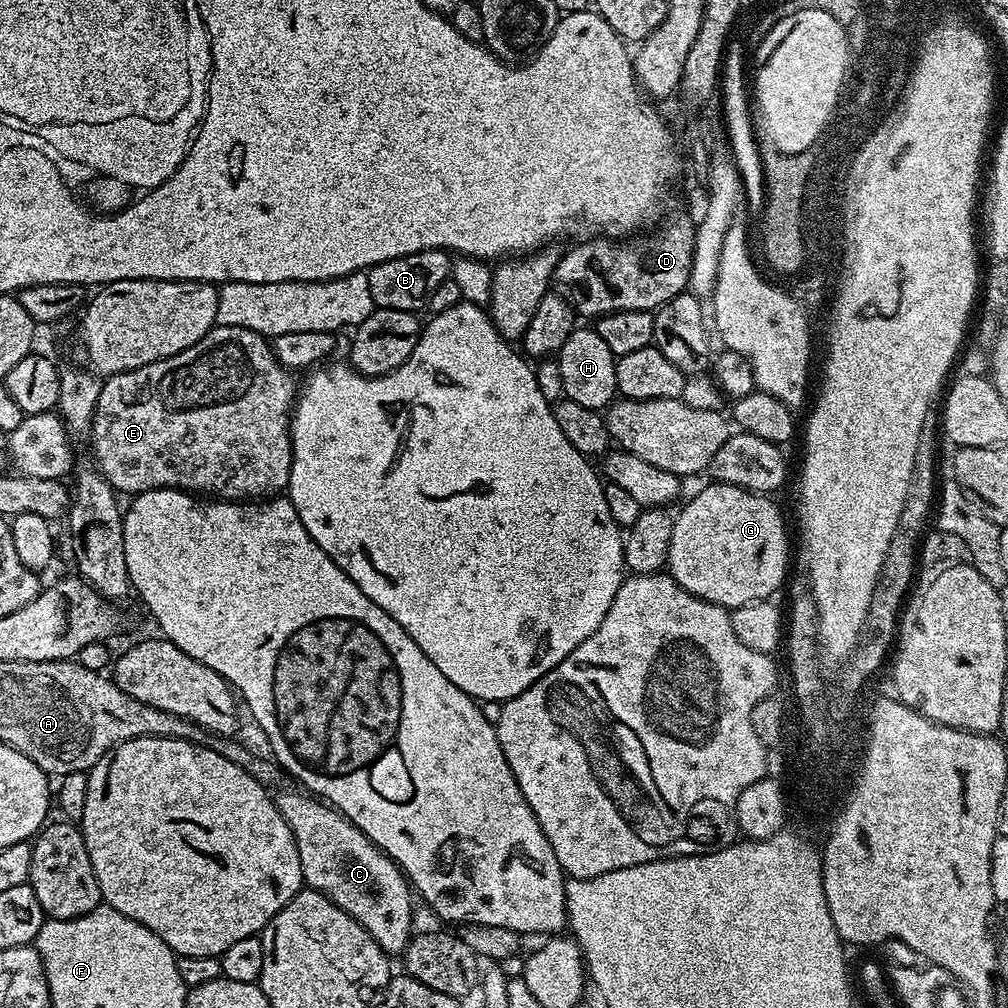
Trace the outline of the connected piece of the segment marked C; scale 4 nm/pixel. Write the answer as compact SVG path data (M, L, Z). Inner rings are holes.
M276 792L274 799L282 818L290 826L296 839L299 861L305 885L323 893L340 909L346 910L389 955L399 955L412 936L412 900L408 897L410 885L403 872L392 863L390 857L366 838L361 828L352 824L347 817L327 803L311 795L299 796L296 792Z

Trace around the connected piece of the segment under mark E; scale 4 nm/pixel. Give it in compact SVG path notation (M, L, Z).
M222 324L212 328L198 342L194 342L194 346L170 358L162 358L141 368L119 372L103 381L102 394L98 394L98 406L94 410L90 433L92 456L96 459L95 467L108 479L113 490L120 494L123 492L135 494L155 488L181 488L184 492L233 502L252 502L257 498L275 497L287 489L292 465L290 413L298 395L298 384L292 381L292 376L293 373L276 359L271 343L262 334L254 330L246 330L242 326Z

